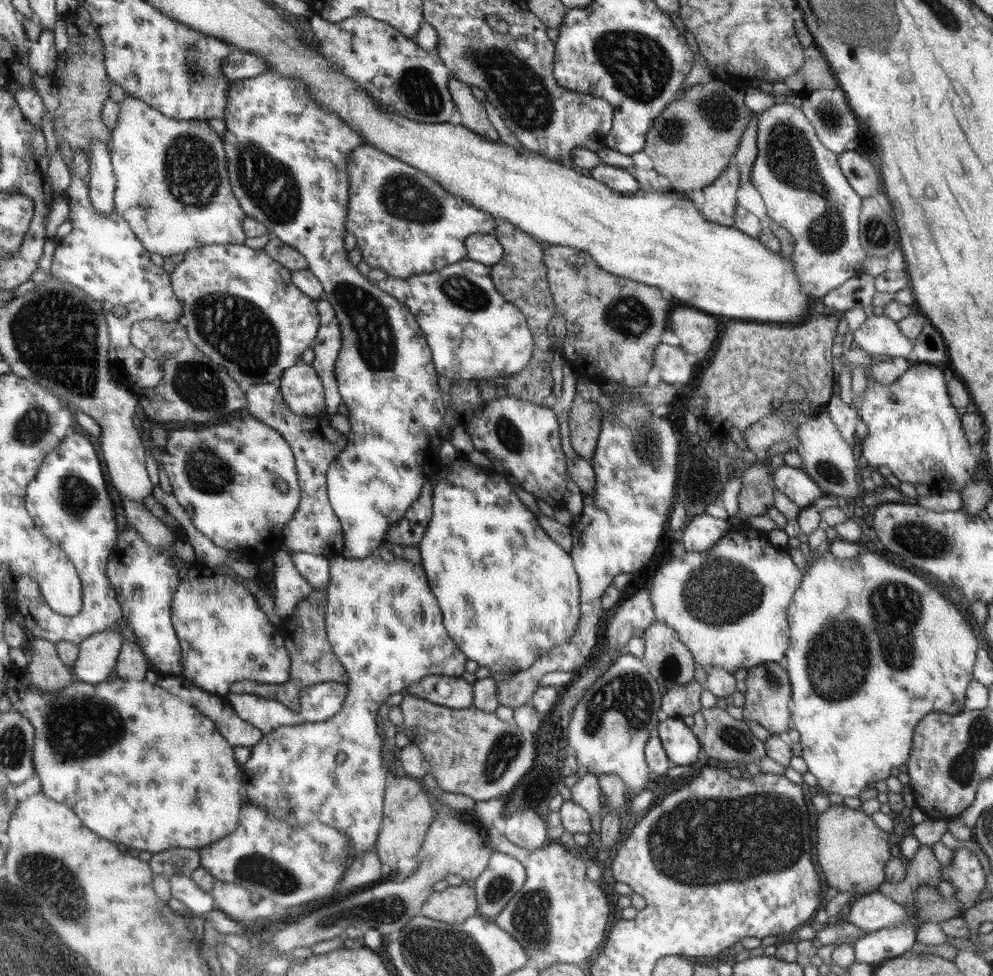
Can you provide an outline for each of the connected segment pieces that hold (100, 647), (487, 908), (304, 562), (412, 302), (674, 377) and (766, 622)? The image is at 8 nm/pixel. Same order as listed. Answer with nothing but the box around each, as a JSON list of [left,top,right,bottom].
[[71,624,122,686],[471,852,528,919],[291,552,330,589],[367,259,535,381],[652,343,694,384],[647,524,802,674]]

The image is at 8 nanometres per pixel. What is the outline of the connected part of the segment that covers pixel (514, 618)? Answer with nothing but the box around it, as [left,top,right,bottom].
[418,455,582,673]

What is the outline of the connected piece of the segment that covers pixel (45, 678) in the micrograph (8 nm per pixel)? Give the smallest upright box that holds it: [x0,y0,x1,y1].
[26,637,74,696]

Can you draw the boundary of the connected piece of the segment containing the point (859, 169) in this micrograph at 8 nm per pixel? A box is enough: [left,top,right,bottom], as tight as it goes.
[837,150,883,198]

